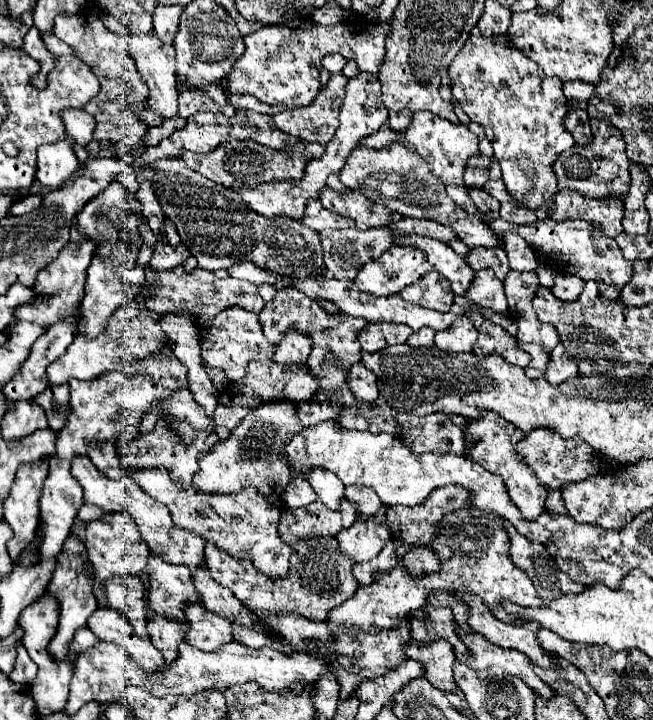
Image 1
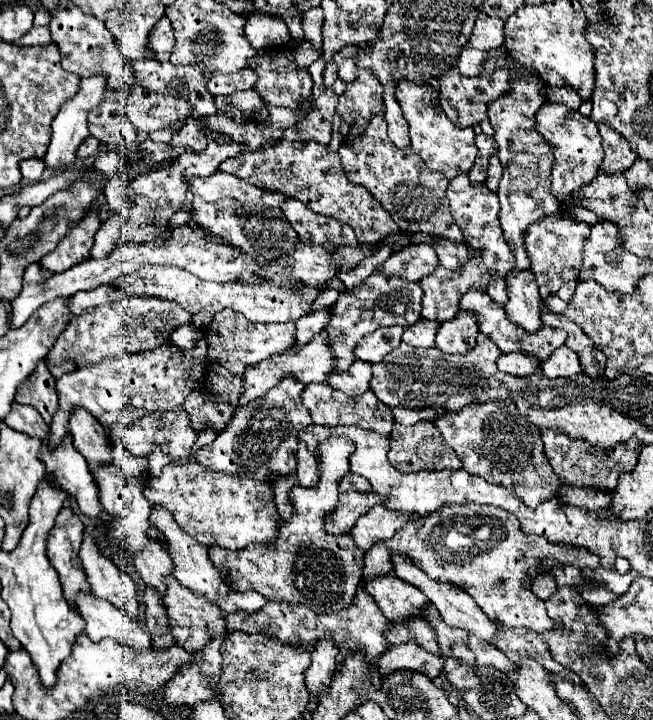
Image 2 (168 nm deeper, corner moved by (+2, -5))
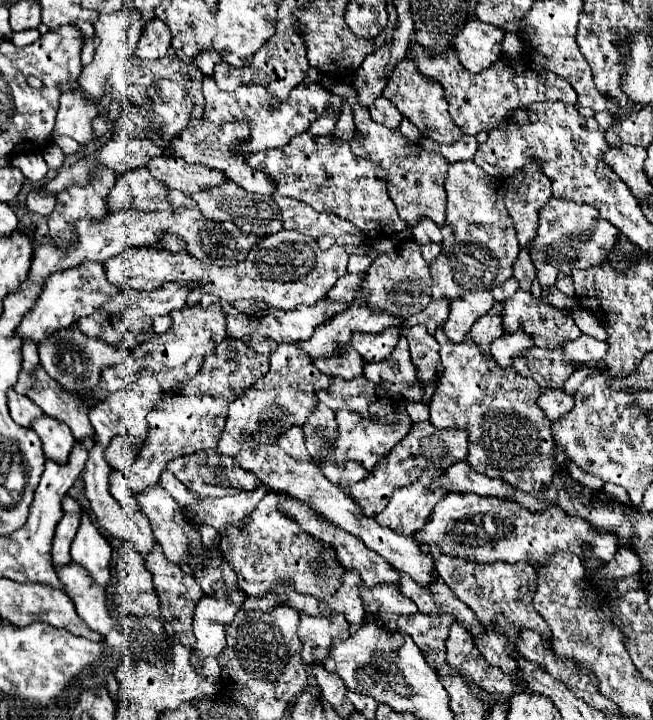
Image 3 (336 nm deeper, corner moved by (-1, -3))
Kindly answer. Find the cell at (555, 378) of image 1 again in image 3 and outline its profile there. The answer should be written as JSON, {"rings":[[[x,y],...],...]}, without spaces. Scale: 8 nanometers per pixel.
{"rings":[[[583,334],[581,338],[577,338],[573,342],[567,342],[563,348],[567,352],[567,360],[575,360],[575,362],[579,362],[579,366],[583,366],[589,360],[605,358],[609,344],[607,342],[599,342],[599,340],[591,338],[591,336]]]}

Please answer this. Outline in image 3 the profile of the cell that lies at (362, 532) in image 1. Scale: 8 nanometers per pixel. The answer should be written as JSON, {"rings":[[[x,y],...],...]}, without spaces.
{"rings":[[[443,468],[425,470],[417,482],[407,484],[407,488],[403,486],[395,490],[387,508],[381,514],[377,514],[375,520],[401,536],[413,536],[415,532],[419,532],[425,526],[437,502],[447,494],[447,488],[443,486],[437,486],[433,492],[425,492],[433,484],[433,480],[439,478],[443,472]]]}

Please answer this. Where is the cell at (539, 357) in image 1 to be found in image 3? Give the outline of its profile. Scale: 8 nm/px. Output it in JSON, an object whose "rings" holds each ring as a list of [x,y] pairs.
{"rings":[[[519,290],[519,292],[515,292],[515,296],[511,296],[507,302],[503,302],[503,314],[505,314],[503,316],[505,332],[515,332],[515,328],[523,328],[535,336],[535,344],[539,348],[563,346],[565,342],[571,342],[581,336],[581,330],[575,326],[569,310],[559,310],[543,300],[537,300],[527,290]]]}

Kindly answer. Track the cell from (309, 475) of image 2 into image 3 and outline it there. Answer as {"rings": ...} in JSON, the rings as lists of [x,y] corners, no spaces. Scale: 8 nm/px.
{"rings":[[[291,426],[289,430],[285,430],[283,434],[277,436],[277,444],[289,454],[295,456],[299,460],[311,460],[311,456],[307,456],[307,448],[303,444],[303,430],[299,426]]]}

